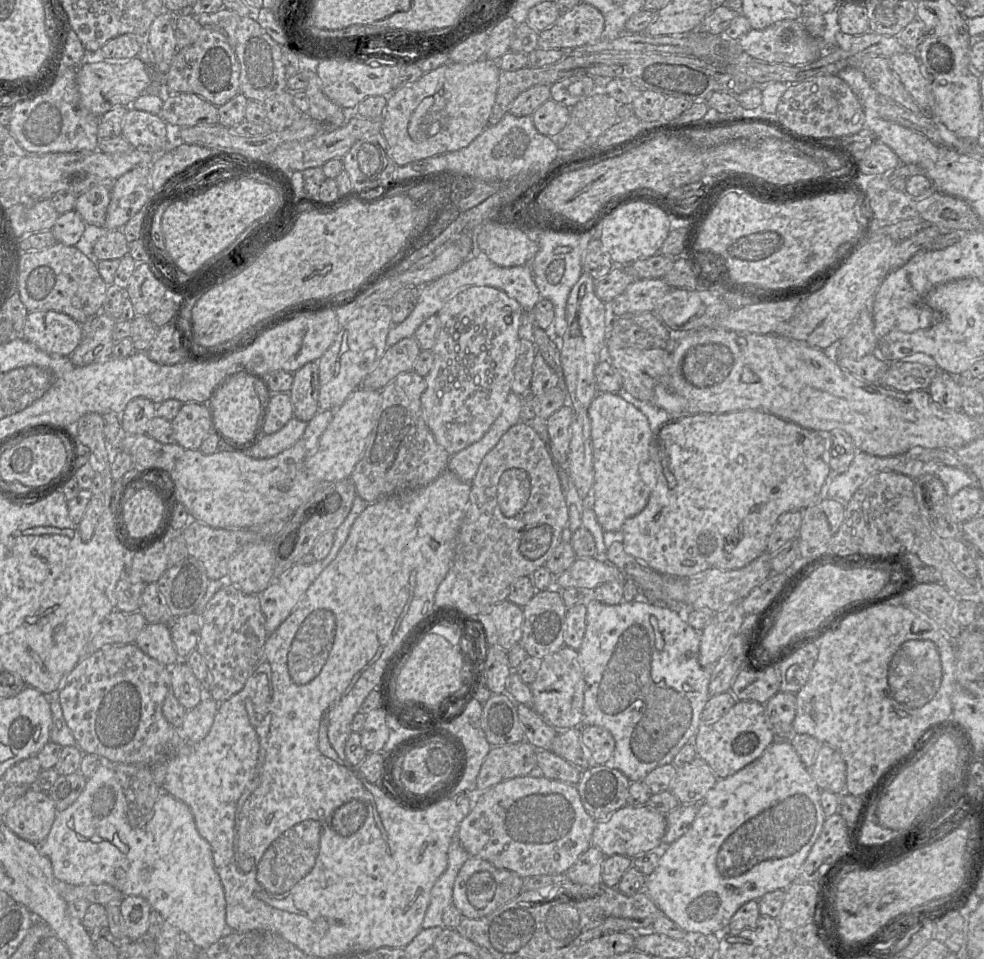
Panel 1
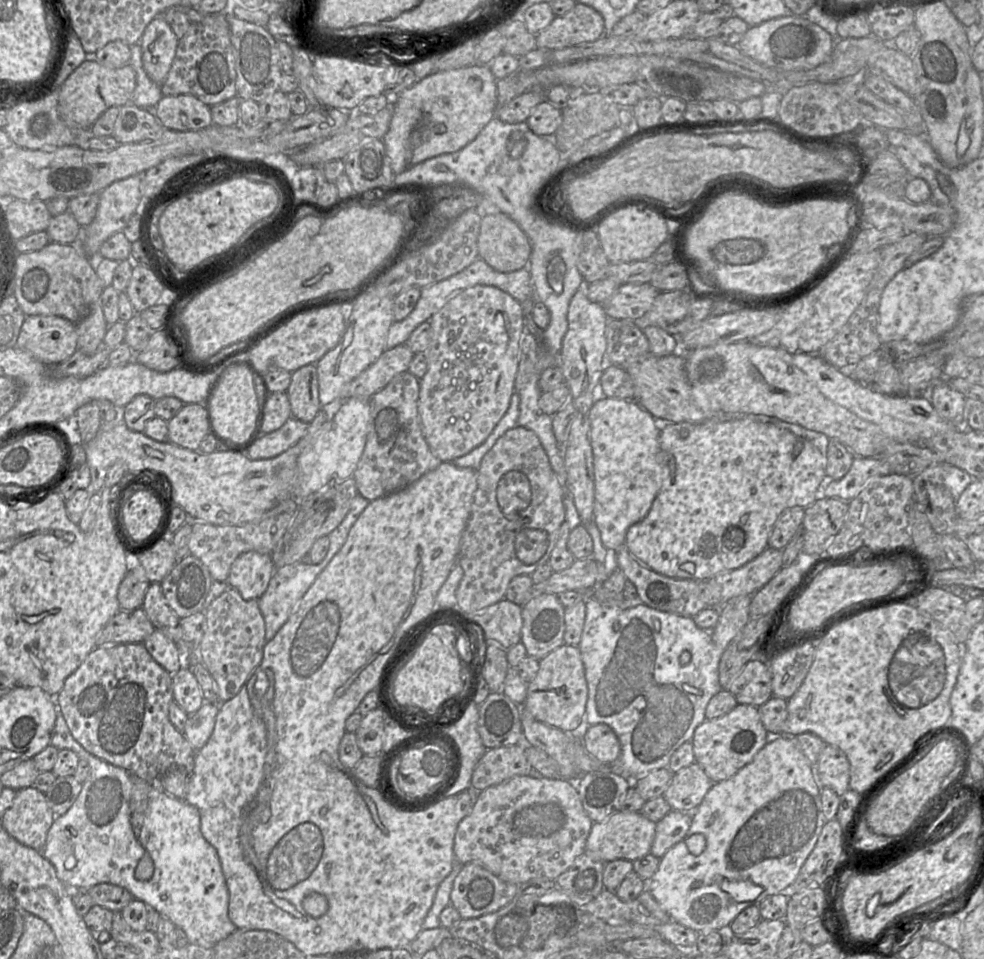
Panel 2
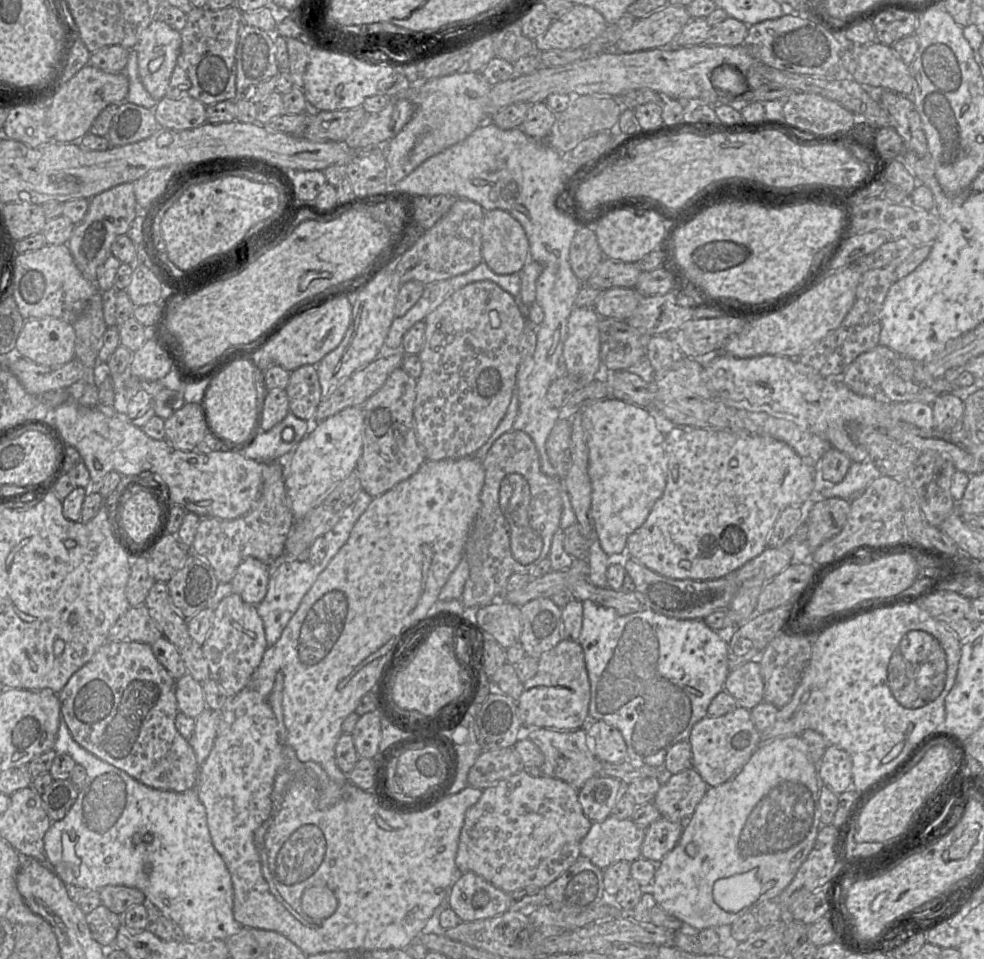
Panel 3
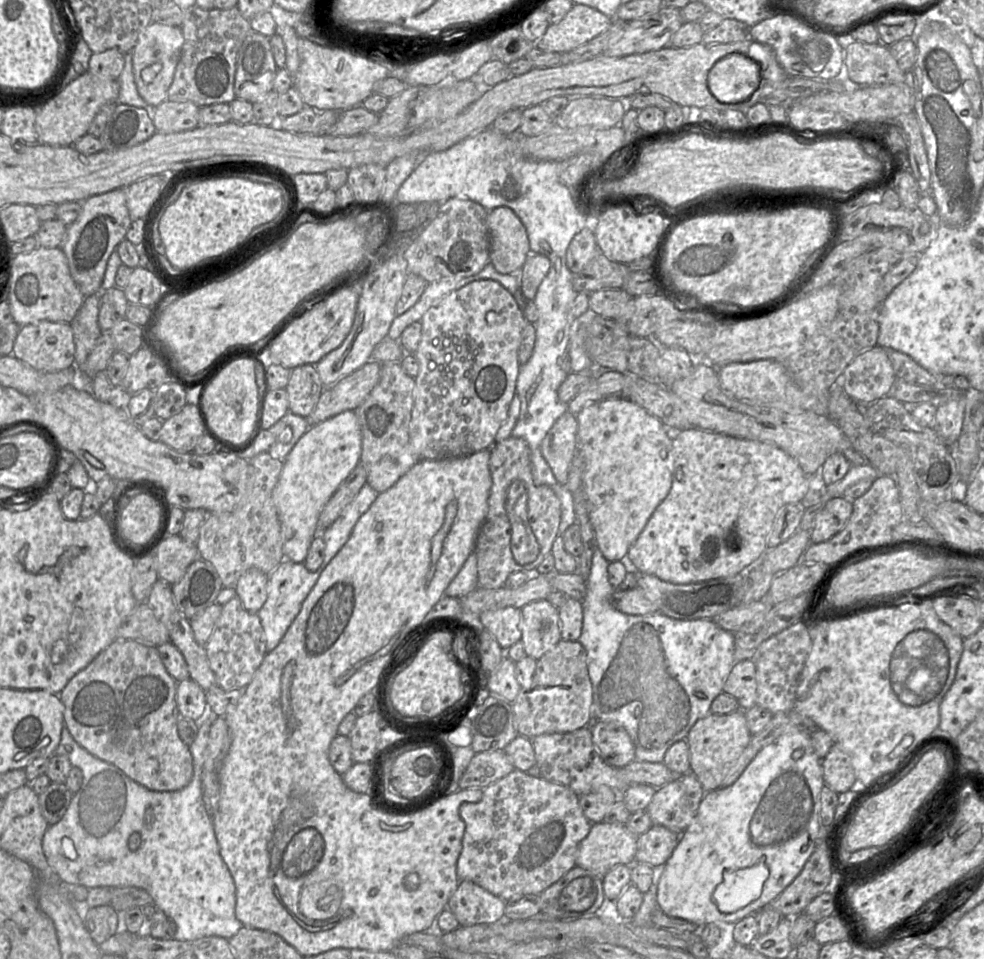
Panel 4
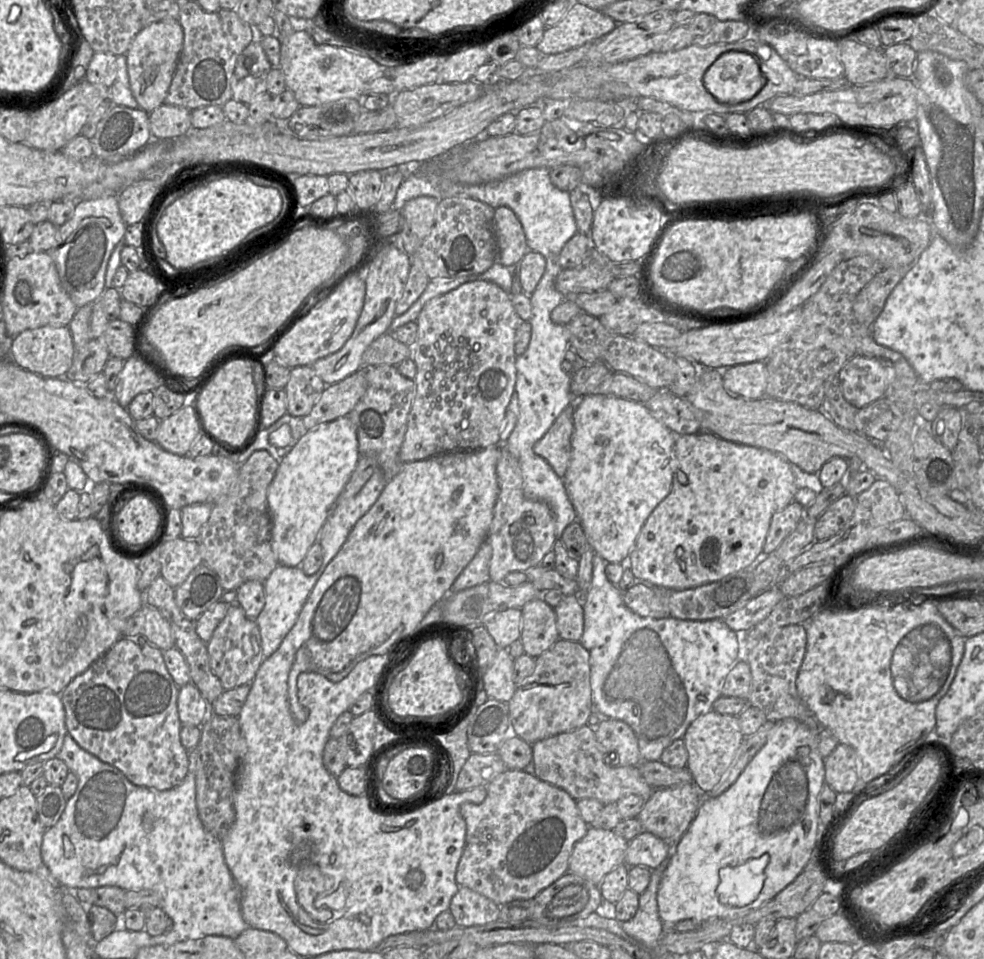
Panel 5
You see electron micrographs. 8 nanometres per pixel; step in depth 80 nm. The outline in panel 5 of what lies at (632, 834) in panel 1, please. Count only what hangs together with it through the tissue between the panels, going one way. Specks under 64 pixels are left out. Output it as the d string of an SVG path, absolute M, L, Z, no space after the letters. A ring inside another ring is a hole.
M589 826L586 835L574 845L568 872L600 885L608 873L625 864L628 844L614 830Z

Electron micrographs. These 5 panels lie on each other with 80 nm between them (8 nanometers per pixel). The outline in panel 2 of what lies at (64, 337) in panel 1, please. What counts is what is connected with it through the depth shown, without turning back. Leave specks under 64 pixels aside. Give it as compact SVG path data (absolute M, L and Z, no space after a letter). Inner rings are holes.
M55 315L26 316L17 347L45 364L59 364L77 350L77 325Z

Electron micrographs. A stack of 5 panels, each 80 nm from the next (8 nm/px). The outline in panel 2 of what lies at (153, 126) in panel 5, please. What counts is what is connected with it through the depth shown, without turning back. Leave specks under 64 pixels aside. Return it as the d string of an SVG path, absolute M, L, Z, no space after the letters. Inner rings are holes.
M192 95L163 96L154 115L164 128L174 131L195 131L213 125L211 107Z

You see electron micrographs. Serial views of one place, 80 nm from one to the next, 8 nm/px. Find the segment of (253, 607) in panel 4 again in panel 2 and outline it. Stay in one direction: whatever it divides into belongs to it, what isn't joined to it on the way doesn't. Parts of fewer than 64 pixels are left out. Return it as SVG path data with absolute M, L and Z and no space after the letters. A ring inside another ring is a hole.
M248 551L232 563L227 583L245 600L259 599L266 591L274 570L271 554Z

